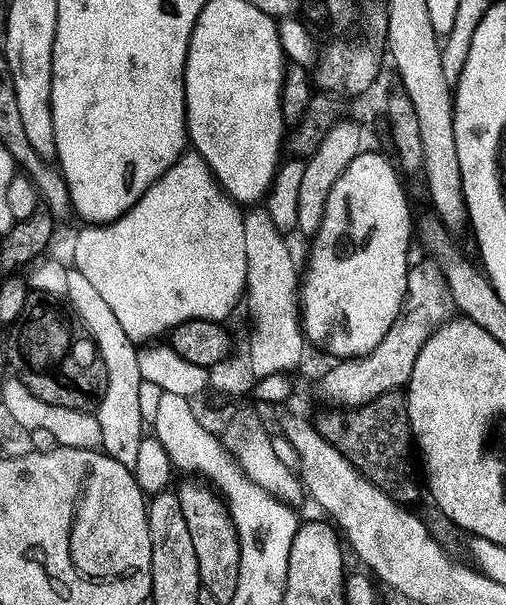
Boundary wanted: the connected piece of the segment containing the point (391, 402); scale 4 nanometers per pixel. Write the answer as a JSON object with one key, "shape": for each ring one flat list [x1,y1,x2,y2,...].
{"shape":[[390,390,381,396,377,396,372,402,366,402,364,406,327,408,324,411,324,414,319,419,314,419,313,422,320,436,329,444,333,444,333,448,337,448,337,452,341,452,341,456,345,456,345,460,349,460,349,464,353,464,353,468,360,470,372,484,377,488,381,488,381,492,389,495,394,502,415,504,411,502,418,500,421,482,420,479,419,482,415,479,416,459,415,462,411,459,411,450,413,454,413,435,409,412,407,411,406,393]]}

